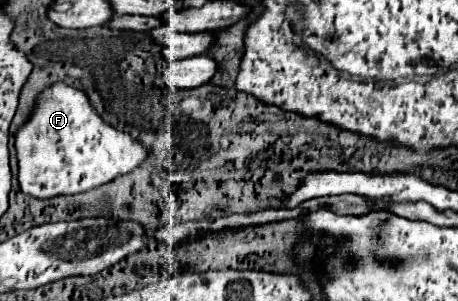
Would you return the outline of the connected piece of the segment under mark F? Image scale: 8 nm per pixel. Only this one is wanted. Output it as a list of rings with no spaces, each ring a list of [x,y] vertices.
[[[56,82],[38,94],[28,120],[16,132],[16,152],[20,190],[34,198],[94,190],[132,172],[150,156],[142,142],[104,122],[84,90],[66,82]]]

